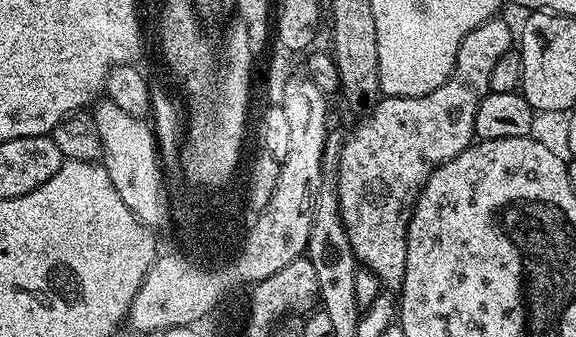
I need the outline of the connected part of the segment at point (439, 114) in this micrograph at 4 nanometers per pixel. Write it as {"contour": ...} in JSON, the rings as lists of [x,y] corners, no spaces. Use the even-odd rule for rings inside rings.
{"contour":[[[503,16],[492,17],[486,23],[474,27],[466,39],[458,47],[456,65],[452,74],[442,83],[442,87],[434,87],[426,95],[417,97],[385,97],[367,110],[359,118],[360,121],[344,138],[344,146],[340,152],[340,162],[336,172],[336,190],[338,191],[338,207],[342,215],[342,223],[346,227],[346,235],[350,239],[350,247],[354,251],[357,262],[368,269],[381,286],[388,291],[398,291],[406,275],[406,239],[408,238],[408,215],[424,181],[432,171],[453,161],[462,151],[473,144],[474,115],[478,113],[478,103],[490,91],[490,70],[498,63],[501,55],[514,48],[514,29],[502,19]]]}

